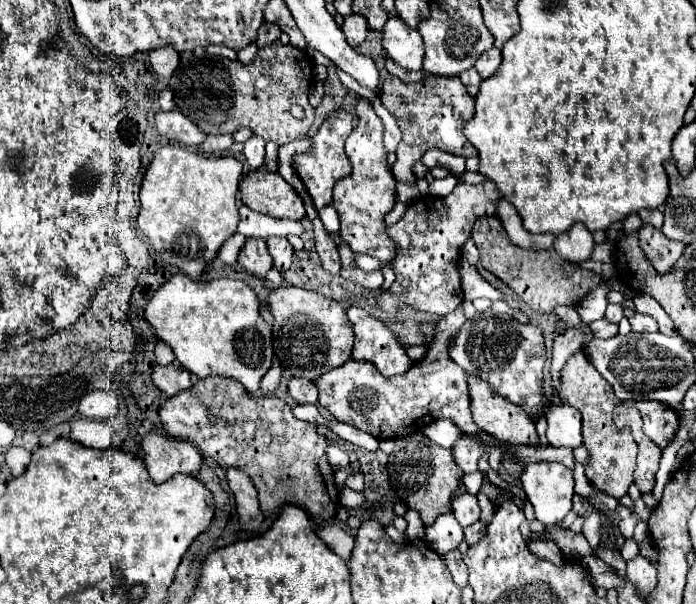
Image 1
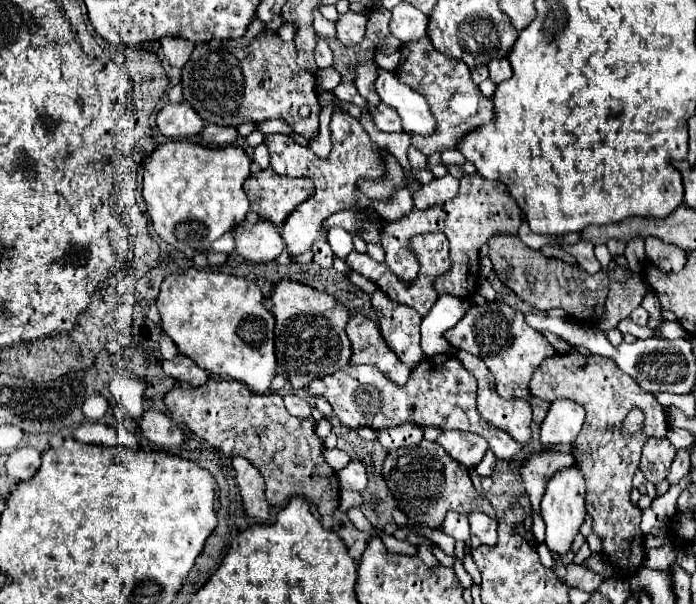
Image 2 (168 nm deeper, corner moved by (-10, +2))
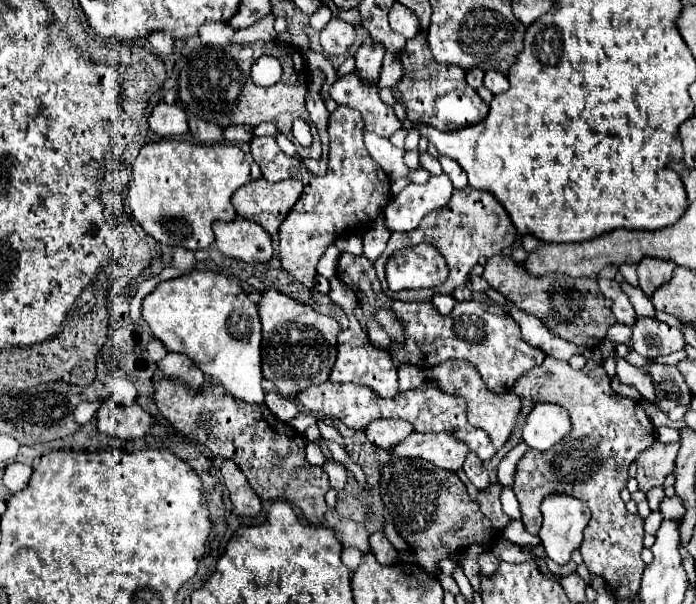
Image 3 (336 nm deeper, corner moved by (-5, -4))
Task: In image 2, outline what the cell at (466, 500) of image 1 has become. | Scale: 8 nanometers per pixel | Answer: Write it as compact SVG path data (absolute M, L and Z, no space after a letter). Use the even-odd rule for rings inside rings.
M474 511L468 515L468 521L470 521L470 531L472 535L476 535L480 539L482 545L488 545L488 547L494 547L498 535L496 535L496 529L498 529L498 521L496 519L490 519L488 515L480 513L480 511Z

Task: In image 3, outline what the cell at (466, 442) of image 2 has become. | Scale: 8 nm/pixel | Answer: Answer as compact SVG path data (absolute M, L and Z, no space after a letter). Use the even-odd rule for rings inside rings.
M411 433L401 445L397 445L397 449L391 451L393 455L431 461L433 465L449 471L461 471L469 455L469 447L449 433Z

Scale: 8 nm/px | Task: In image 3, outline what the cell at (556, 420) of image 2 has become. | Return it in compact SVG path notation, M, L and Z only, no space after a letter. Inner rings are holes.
M539 403L529 413L523 425L523 441L537 451L549 451L571 433L567 409L551 403Z

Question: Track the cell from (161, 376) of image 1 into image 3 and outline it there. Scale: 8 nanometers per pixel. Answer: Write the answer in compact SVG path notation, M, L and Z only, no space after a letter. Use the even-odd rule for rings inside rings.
M167 353L165 359L157 363L157 367L165 373L165 377L181 379L193 389L199 389L203 385L203 373L193 365L193 361L181 353Z

